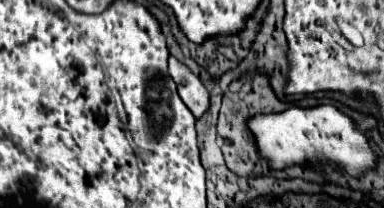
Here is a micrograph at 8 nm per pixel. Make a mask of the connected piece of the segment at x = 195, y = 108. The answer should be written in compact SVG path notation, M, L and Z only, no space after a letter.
M175 56L169 58L169 74L177 84L181 100L187 104L187 108L199 118L207 108L209 108L209 92L201 84L201 80Z

